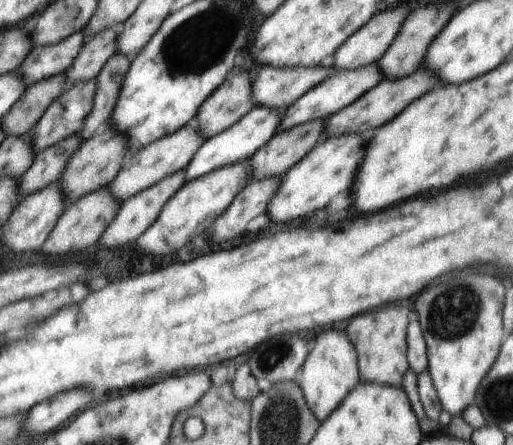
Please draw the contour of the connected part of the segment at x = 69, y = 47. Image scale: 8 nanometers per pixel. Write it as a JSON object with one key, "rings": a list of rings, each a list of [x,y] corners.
{"rings":[[[81,31],[66,36],[61,42],[33,47],[18,70],[26,80],[26,85],[32,85],[44,78],[51,78],[66,70],[75,62],[77,55],[86,43]]]}

